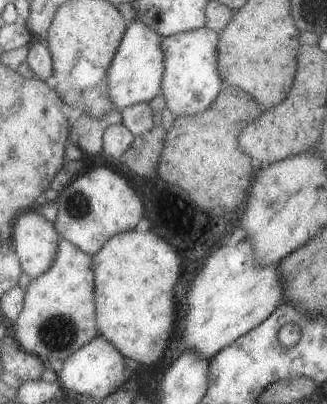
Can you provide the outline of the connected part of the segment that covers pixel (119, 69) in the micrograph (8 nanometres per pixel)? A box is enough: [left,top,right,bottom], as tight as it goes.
[108,20,166,110]

